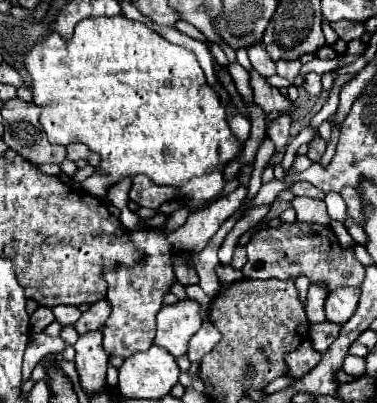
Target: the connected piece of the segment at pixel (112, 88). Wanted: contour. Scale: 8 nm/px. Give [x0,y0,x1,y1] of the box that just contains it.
[25,16,243,210]

